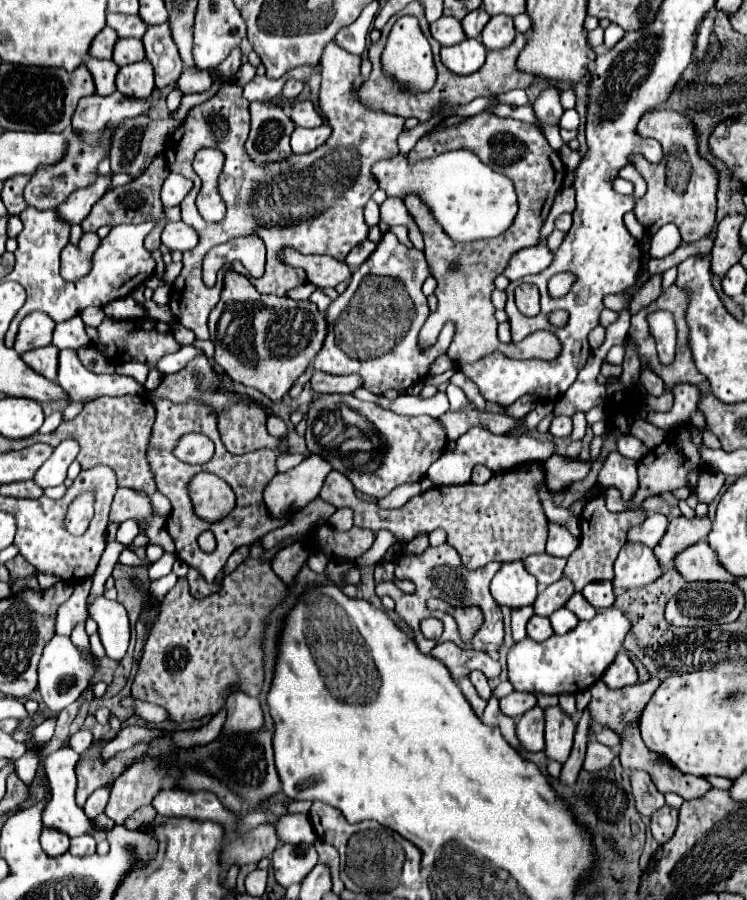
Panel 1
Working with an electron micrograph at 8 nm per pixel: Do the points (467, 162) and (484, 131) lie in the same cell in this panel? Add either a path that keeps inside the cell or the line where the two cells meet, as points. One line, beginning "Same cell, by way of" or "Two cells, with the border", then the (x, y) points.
Two cells, with the border (516, 188), (512, 179), (492, 170), (476, 154), (466, 149), (450, 150), (439, 156), (413, 163)

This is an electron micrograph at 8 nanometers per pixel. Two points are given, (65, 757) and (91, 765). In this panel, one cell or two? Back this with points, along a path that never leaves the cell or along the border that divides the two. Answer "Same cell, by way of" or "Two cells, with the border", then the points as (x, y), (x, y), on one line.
Two cells, with the border (81, 759), (79, 759), (79, 762), (77, 763), (75, 769), (77, 776), (77, 788), (75, 791), (75, 799), (78, 803), (78, 806), (83, 807)

